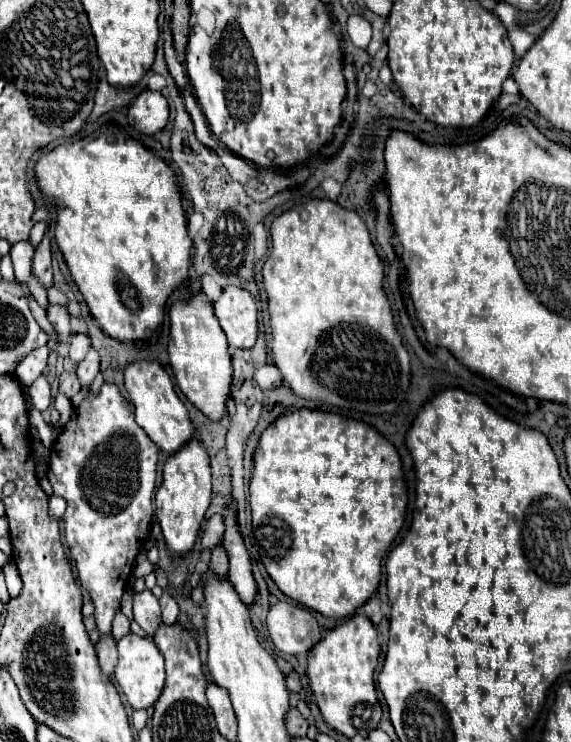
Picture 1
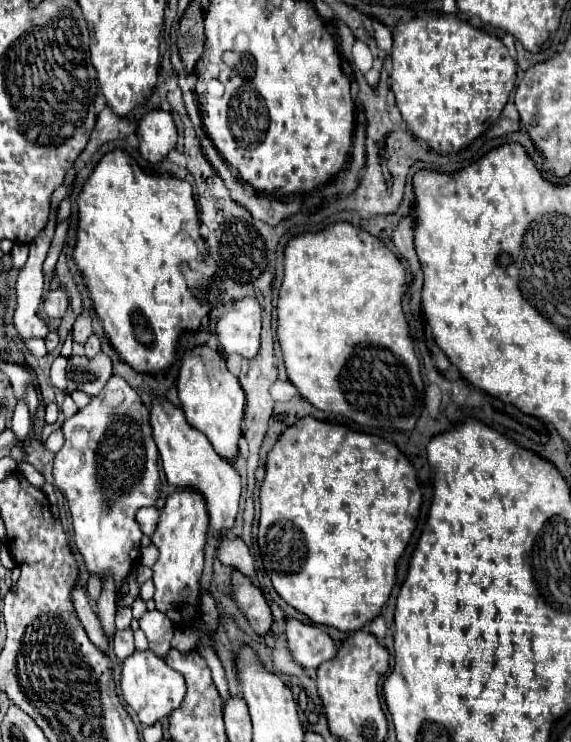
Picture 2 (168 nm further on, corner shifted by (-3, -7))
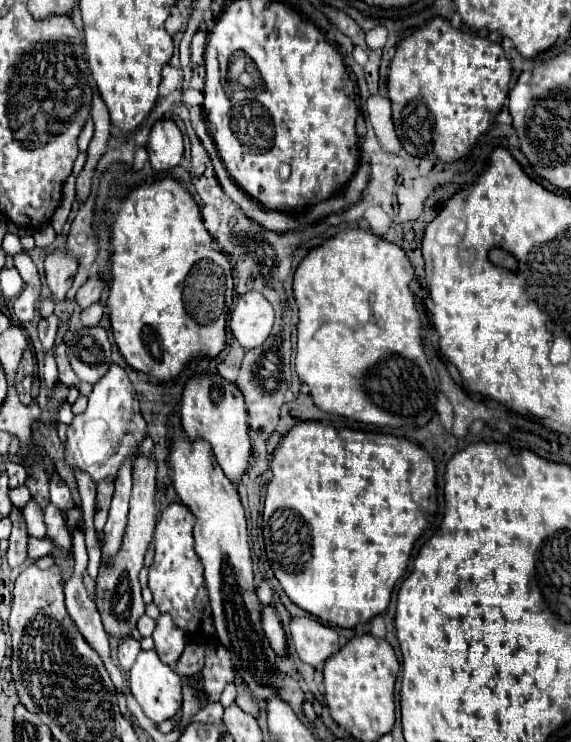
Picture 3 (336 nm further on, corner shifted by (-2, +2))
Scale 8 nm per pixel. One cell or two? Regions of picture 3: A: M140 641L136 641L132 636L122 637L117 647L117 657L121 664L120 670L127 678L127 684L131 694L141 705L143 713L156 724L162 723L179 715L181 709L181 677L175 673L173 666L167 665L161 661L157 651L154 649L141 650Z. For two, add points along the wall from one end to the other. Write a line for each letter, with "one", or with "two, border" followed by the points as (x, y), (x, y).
A: two, border (141, 650), (136, 655), (126, 676)

